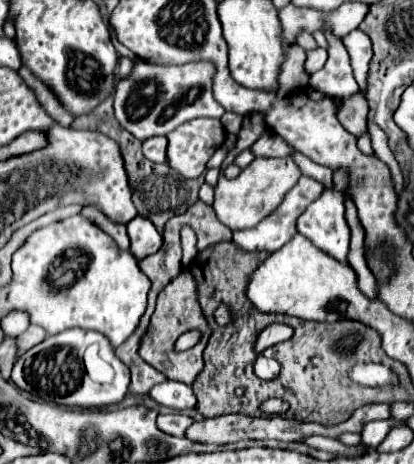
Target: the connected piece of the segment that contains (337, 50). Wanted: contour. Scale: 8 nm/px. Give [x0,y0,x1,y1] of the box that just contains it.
[310,30,358,96]

